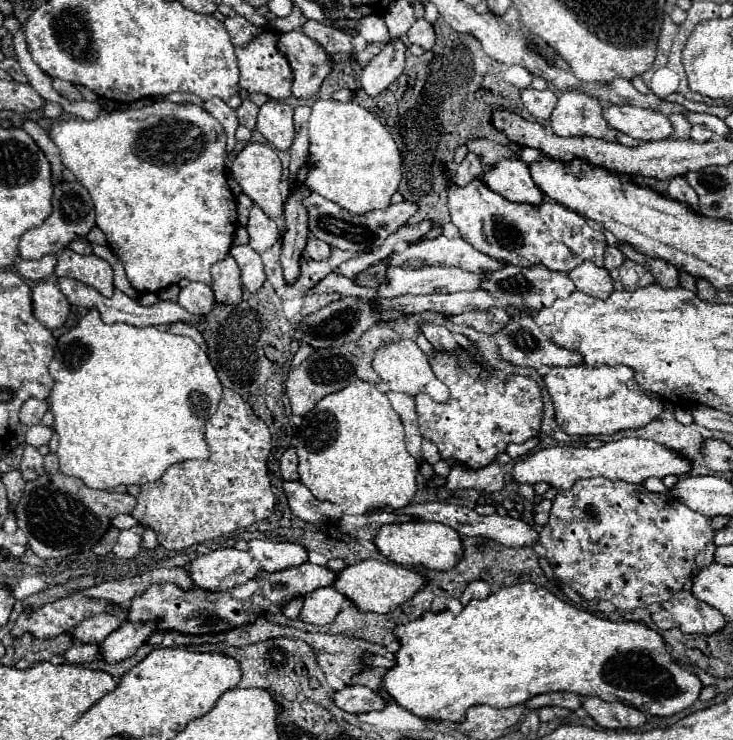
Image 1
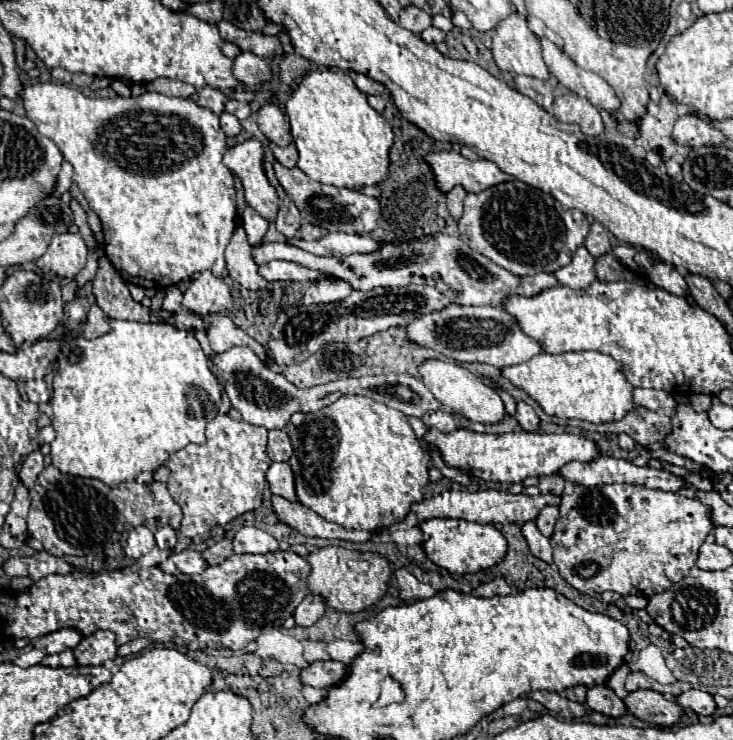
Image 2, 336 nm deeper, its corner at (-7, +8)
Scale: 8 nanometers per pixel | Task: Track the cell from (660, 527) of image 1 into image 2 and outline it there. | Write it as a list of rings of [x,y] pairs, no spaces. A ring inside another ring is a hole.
[[[611,483],[597,487],[575,485],[575,491],[571,495],[563,495],[559,509],[561,515],[551,535],[553,563],[557,565],[561,577],[581,593],[615,591],[623,597],[651,597],[667,591],[673,587],[673,583],[679,583],[685,575],[689,575],[691,567],[695,567],[699,547],[715,529],[715,523],[711,519],[713,511],[709,511],[709,507],[705,507],[705,503],[699,499],[629,483]]]

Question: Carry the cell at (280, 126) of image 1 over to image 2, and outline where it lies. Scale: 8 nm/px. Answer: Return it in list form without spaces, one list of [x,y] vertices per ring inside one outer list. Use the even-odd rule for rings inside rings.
[[[267,103],[257,111],[257,125],[263,131],[263,135],[275,145],[287,147],[291,143],[289,121],[275,103]]]

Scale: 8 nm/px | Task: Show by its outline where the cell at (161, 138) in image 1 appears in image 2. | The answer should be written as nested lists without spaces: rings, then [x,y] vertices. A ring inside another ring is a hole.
[[[35,83],[27,85],[21,91],[21,101],[27,111],[27,117],[37,125],[39,133],[49,137],[63,153],[63,157],[73,165],[75,173],[73,179],[77,181],[79,191],[89,201],[89,207],[99,215],[103,223],[103,235],[105,235],[105,255],[115,265],[115,269],[133,285],[139,285],[143,289],[165,289],[171,285],[177,285],[179,281],[187,281],[195,271],[213,271],[219,279],[227,275],[225,267],[225,247],[229,245],[229,239],[235,231],[235,187],[233,187],[233,175],[223,163],[223,155],[227,151],[227,137],[219,125],[219,115],[213,111],[201,107],[193,99],[183,97],[167,97],[161,93],[143,93],[137,99],[133,97],[113,97],[113,99],[101,99],[101,97],[85,97],[79,89],[67,87],[63,83]]]

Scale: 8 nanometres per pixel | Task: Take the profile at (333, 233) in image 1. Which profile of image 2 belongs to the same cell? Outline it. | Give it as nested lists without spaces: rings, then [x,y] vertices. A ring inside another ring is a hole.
[[[275,163],[275,175],[279,179],[279,183],[283,185],[283,189],[287,191],[289,199],[299,207],[301,217],[311,223],[317,225],[329,233],[335,231],[343,231],[343,233],[373,233],[377,229],[377,223],[381,219],[381,201],[369,195],[363,195],[359,191],[351,191],[351,189],[337,189],[333,185],[323,185],[319,181],[309,179],[301,169],[293,167],[287,169],[281,163]]]

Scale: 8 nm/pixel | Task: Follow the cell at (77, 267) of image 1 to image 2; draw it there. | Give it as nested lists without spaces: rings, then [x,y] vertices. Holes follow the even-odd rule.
[[[79,233],[53,235],[53,241],[43,257],[37,259],[45,275],[73,279],[87,261],[87,245]]]

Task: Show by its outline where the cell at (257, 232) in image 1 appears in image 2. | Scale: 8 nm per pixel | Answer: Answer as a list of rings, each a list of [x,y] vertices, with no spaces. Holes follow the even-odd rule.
[[[247,207],[243,211],[243,217],[241,221],[245,221],[245,231],[247,231],[247,239],[253,247],[259,247],[267,229],[269,229],[269,221],[263,219],[253,207]]]

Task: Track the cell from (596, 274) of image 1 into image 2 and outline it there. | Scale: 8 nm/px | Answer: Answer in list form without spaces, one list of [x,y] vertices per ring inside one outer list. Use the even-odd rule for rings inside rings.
[[[579,247],[573,255],[573,261],[553,273],[561,285],[573,287],[573,289],[585,289],[589,287],[597,275],[595,275],[595,257],[585,251],[585,247]]]

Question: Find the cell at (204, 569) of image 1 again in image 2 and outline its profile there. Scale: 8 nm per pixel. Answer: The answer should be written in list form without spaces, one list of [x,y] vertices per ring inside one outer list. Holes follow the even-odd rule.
[[[185,549],[181,553],[167,557],[159,567],[165,573],[177,575],[177,573],[201,573],[201,571],[205,571],[205,567],[209,567],[209,563],[203,559],[203,555],[199,551]]]

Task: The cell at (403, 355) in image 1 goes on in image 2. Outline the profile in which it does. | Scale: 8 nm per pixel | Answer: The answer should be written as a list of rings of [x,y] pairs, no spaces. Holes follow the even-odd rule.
[[[427,359],[419,367],[419,375],[421,375],[421,381],[425,383],[425,387],[429,387],[429,391],[435,395],[437,401],[441,401],[445,407],[449,407],[451,411],[455,411],[471,421],[497,423],[505,415],[505,407],[503,407],[503,401],[499,399],[497,391],[483,385],[483,381],[477,375],[473,375],[471,371],[467,371],[463,365],[441,361],[441,359]]]

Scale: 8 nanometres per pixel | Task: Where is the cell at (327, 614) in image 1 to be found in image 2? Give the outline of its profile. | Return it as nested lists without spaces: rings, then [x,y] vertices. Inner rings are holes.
[[[311,593],[295,609],[295,623],[301,627],[311,627],[313,623],[317,623],[317,619],[321,619],[325,609],[327,609],[325,599],[321,595]]]

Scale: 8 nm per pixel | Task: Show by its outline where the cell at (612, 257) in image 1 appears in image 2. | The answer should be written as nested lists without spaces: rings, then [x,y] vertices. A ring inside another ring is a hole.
[[[593,221],[591,223],[591,231],[585,239],[585,247],[589,249],[589,253],[593,257],[601,257],[601,255],[607,255],[611,251],[610,234],[601,223]]]

